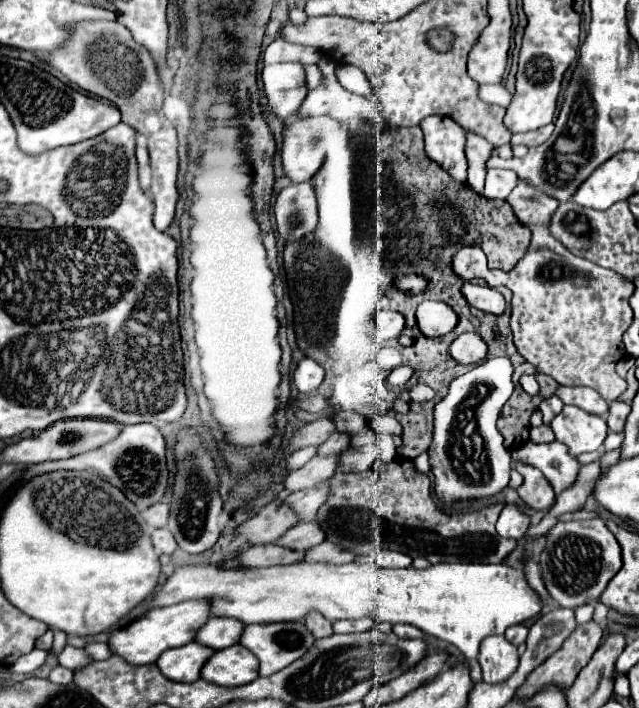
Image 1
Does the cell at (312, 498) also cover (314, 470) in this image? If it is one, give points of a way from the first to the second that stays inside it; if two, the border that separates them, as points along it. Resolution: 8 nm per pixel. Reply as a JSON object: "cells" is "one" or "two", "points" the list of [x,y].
{"cells":"two","points":[[291,492],[299,492],[300,490],[312,489],[318,486],[318,484],[328,481]]}

